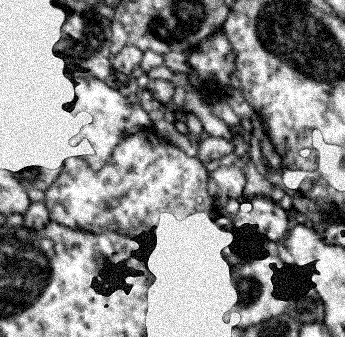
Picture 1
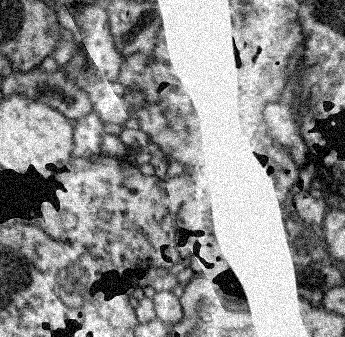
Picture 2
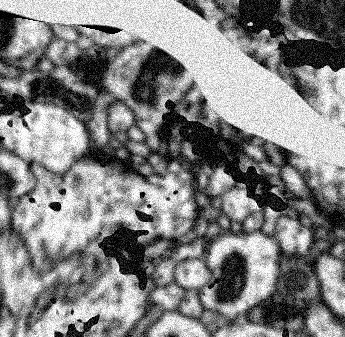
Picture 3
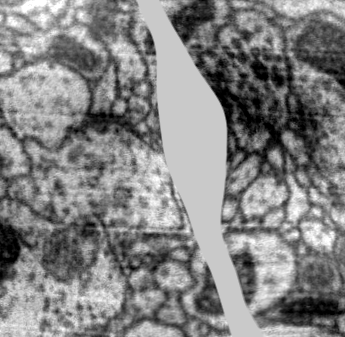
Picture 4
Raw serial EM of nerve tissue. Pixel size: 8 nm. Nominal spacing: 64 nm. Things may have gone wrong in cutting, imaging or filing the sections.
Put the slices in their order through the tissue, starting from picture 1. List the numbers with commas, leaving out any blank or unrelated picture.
1, 3, 4, 2

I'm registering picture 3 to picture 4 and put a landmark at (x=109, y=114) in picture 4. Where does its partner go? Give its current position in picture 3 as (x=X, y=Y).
(x=103, y=152)

